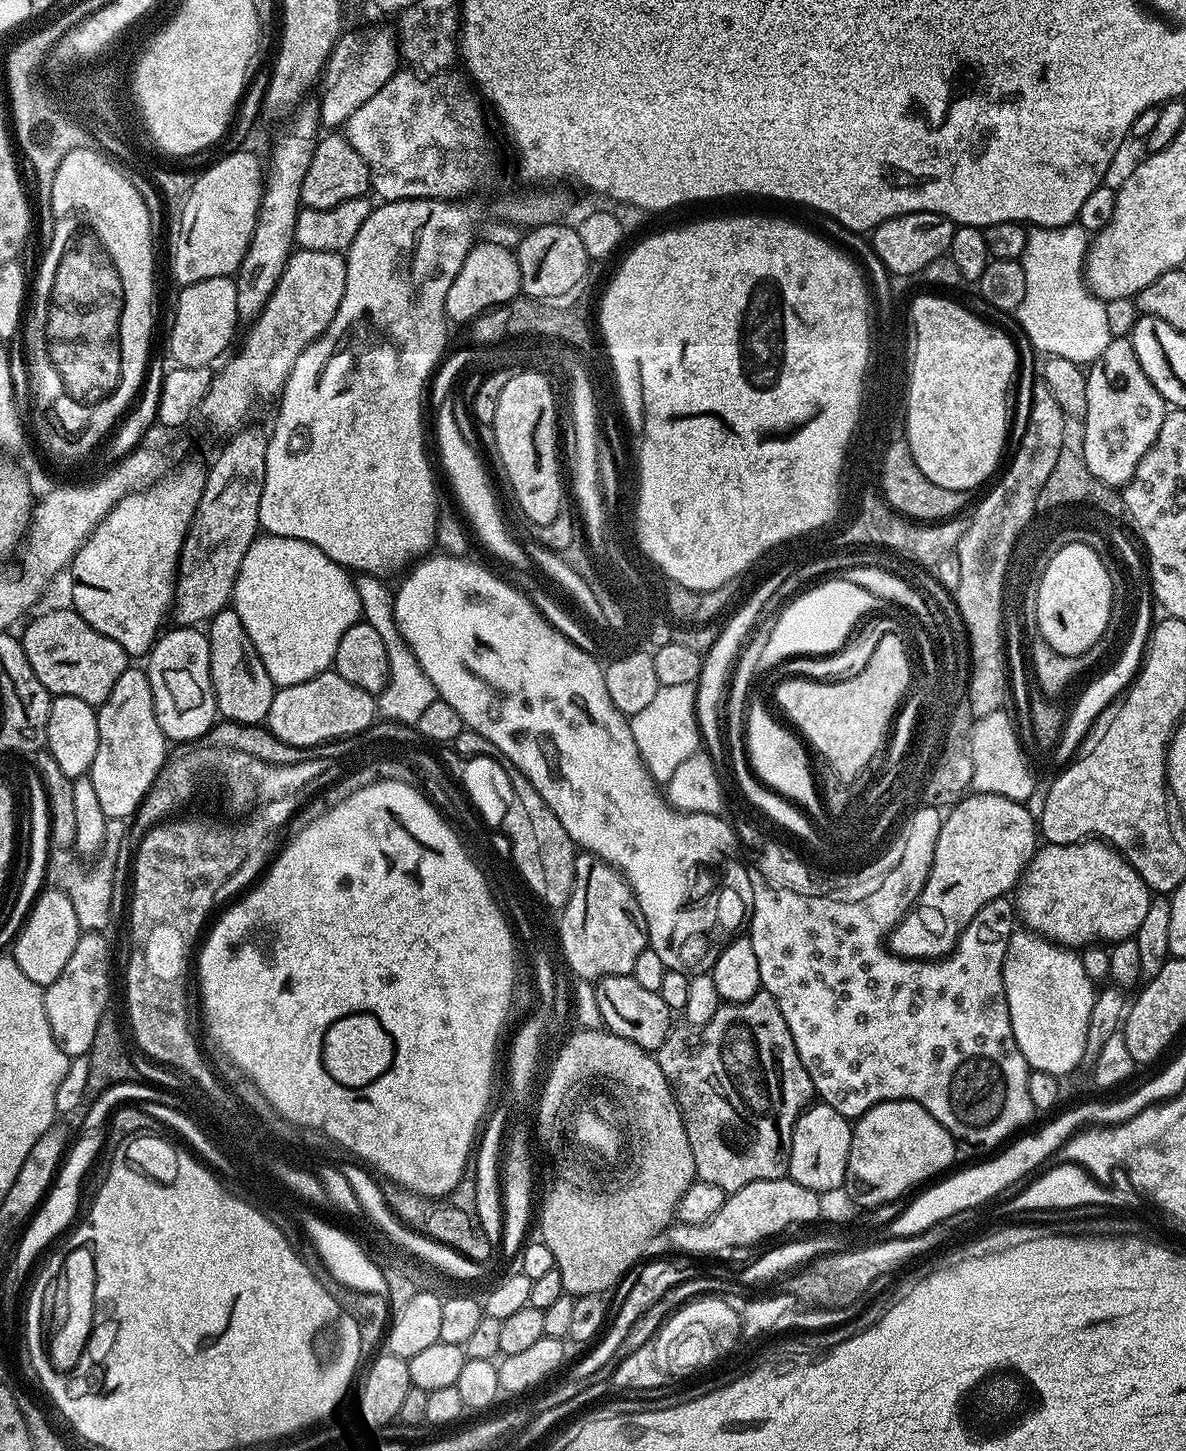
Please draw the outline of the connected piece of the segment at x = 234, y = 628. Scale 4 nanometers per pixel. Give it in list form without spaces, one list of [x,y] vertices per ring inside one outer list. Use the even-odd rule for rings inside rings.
[[[232,606],[224,608],[213,620],[208,621],[206,635],[210,642],[210,678],[216,695],[217,713],[225,721],[234,724],[260,724],[267,721],[277,686],[272,683],[262,658]]]

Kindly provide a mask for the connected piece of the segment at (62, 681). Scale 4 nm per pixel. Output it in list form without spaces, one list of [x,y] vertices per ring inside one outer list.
[[[71,607],[56,608],[53,612],[44,612],[37,620],[29,619],[23,625],[24,636],[22,643],[24,653],[42,686],[52,696],[69,696],[70,698],[82,698],[82,702],[93,706],[99,706],[110,698],[110,690],[114,690],[114,682],[122,678],[124,671],[130,667],[130,657],[114,638],[106,638],[106,634],[98,634],[94,626],[90,626]]]

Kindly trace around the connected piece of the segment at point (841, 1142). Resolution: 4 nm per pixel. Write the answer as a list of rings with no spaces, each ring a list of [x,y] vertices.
[[[816,1102],[805,1108],[792,1131],[788,1163],[790,1179],[817,1194],[841,1187],[848,1173],[852,1130],[849,1117],[838,1114],[838,1110],[828,1104]]]

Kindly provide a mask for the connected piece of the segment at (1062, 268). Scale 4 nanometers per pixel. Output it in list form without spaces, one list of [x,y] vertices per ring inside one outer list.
[[[1078,222],[1066,227],[1029,229],[1021,264],[1026,270],[1026,293],[1014,313],[1029,342],[1044,356],[1067,358],[1088,366],[1114,339],[1107,305],[1088,287],[1086,263],[1090,234]]]

